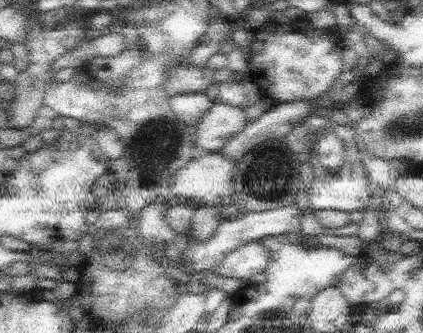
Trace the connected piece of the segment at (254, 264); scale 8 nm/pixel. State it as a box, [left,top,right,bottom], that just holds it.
[215,240,269,280]

